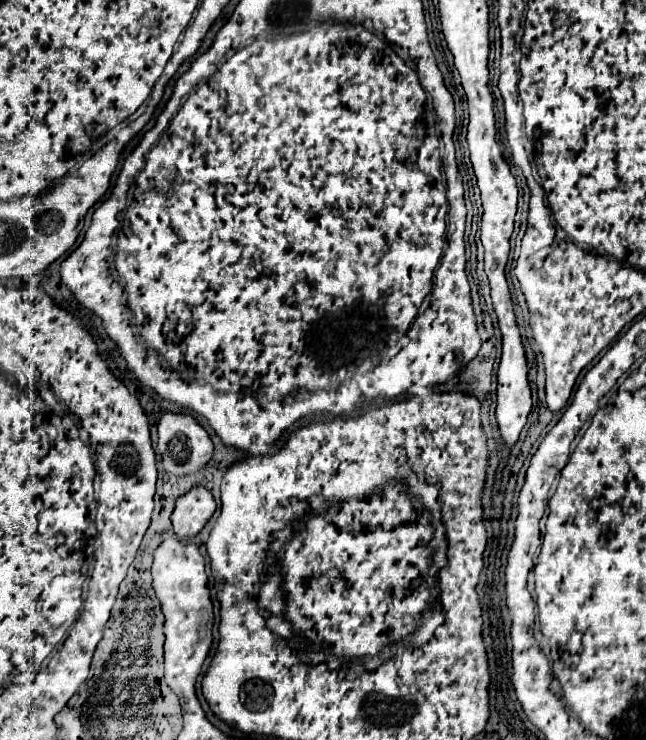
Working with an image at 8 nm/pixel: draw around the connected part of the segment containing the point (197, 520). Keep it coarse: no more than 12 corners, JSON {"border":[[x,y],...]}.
{"border":[[206,487],[176,499],[174,533],[188,539],[214,515],[216,501]]}

